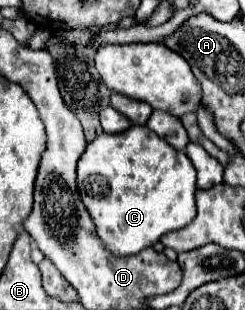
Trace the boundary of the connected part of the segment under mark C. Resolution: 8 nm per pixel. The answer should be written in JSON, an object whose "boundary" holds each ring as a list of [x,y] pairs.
{"boundary":[[[106,107],[104,111],[100,111],[100,125],[106,133],[98,135],[92,143],[88,143],[86,151],[78,159],[76,167],[78,193],[88,209],[88,215],[94,223],[96,235],[102,241],[102,245],[116,257],[136,255],[142,249],[148,249],[154,243],[158,243],[162,235],[186,227],[196,217],[196,201],[194,201],[196,173],[184,151],[172,149],[172,145],[166,145],[166,141],[162,141],[162,137],[158,137],[148,127],[138,125],[130,127],[130,121],[116,109]]]}

